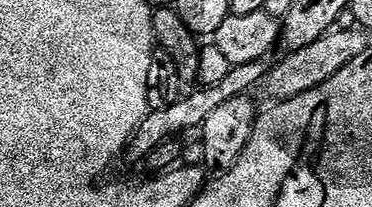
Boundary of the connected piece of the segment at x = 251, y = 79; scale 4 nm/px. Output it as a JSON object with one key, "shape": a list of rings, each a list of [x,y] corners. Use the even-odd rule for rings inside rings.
{"shape":[[[268,59],[247,62],[246,64],[234,64],[231,74],[223,78],[220,82],[211,82],[210,84],[201,84],[192,89],[188,94],[182,95],[181,98],[174,102],[173,105],[167,105],[163,109],[150,111],[149,115],[143,118],[140,126],[133,131],[133,139],[127,145],[127,156],[133,160],[144,161],[155,151],[160,144],[165,143],[170,138],[178,137],[181,133],[200,129],[209,115],[218,108],[223,106],[223,102],[231,102],[231,98],[244,96],[257,83],[266,79],[267,73],[271,67]]]}

